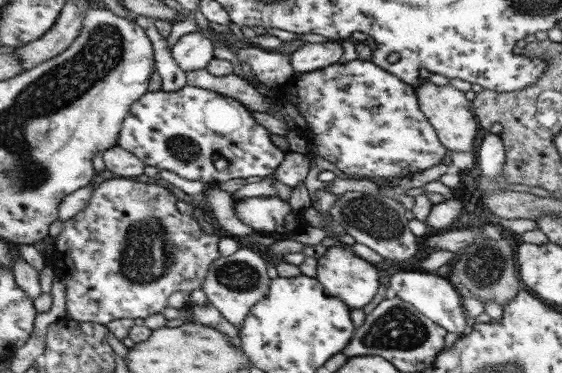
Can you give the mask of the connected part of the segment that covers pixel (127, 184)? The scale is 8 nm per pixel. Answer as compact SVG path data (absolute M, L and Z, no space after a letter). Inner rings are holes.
M114 177L95 185L87 206L63 221L63 230L52 242L52 250L57 251L55 278L64 285L67 318L103 326L118 318L145 318L161 312L174 292L190 295L193 290L201 290L207 268L221 258L217 250L221 238L216 232L206 232L206 227L194 222L191 215L181 214L175 203L171 191L153 182Z

